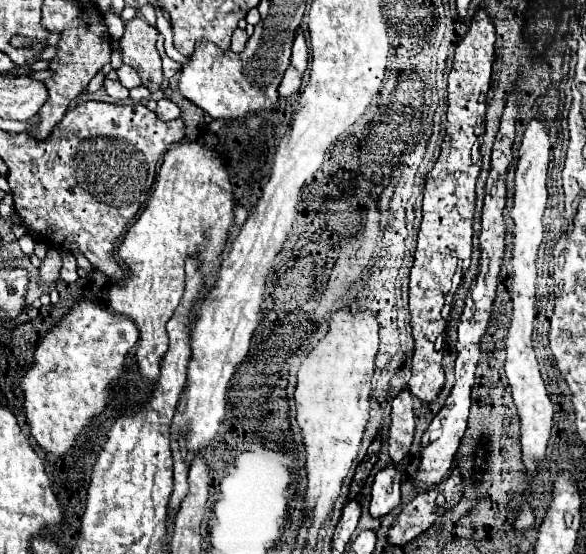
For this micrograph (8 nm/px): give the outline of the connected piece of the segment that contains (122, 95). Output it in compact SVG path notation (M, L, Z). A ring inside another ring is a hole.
M105 79L103 87L105 87L107 95L109 95L109 97L113 97L113 99L117 99L117 101L127 101L127 99L129 99L129 91L127 91L123 85L119 85L119 81Z

